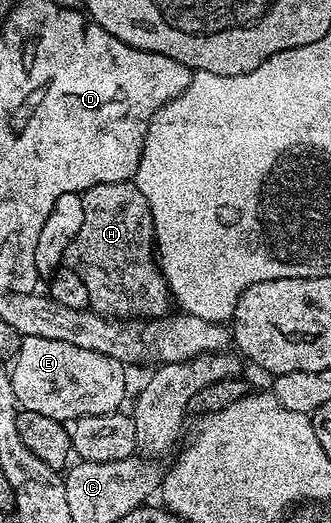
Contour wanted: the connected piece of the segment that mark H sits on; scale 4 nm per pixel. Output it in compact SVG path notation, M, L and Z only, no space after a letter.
M136 182L108 183L95 185L82 195L83 225L79 233L67 245L64 266L71 269L87 285L89 307L98 315L120 321L157 321L161 314L171 307L171 292L165 284L165 274L161 272L155 254L155 236L151 205L143 193L139 193Z

